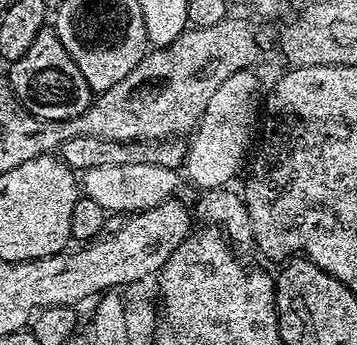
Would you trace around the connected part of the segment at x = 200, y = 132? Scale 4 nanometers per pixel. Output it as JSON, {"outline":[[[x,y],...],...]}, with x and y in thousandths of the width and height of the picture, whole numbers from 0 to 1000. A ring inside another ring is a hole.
{"outline":[[[697,200],[672,203],[627,232],[611,264],[588,284],[577,325],[552,357],[541,391],[546,400],[535,403],[518,458],[515,493],[566,551],[619,548],[641,536],[639,528],[697,455],[728,342],[723,232],[706,212],[711,209]]]}

